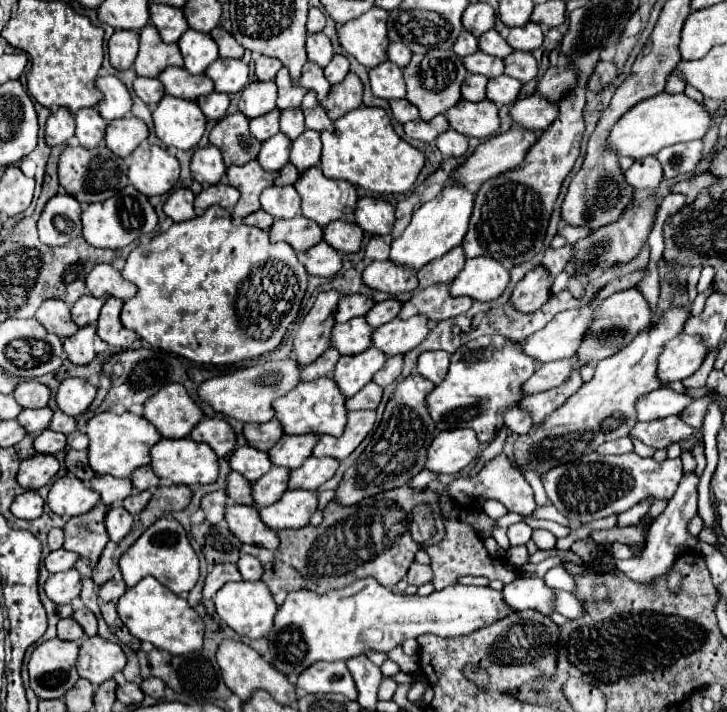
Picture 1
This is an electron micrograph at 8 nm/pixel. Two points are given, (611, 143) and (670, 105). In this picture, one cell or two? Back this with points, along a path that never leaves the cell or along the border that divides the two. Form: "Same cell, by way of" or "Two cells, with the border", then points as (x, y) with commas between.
Same cell, by way of (640, 127)

